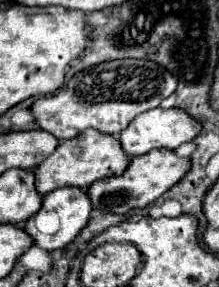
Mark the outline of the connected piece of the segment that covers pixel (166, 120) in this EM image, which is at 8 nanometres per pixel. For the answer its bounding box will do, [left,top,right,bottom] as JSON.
[120,108,202,156]

